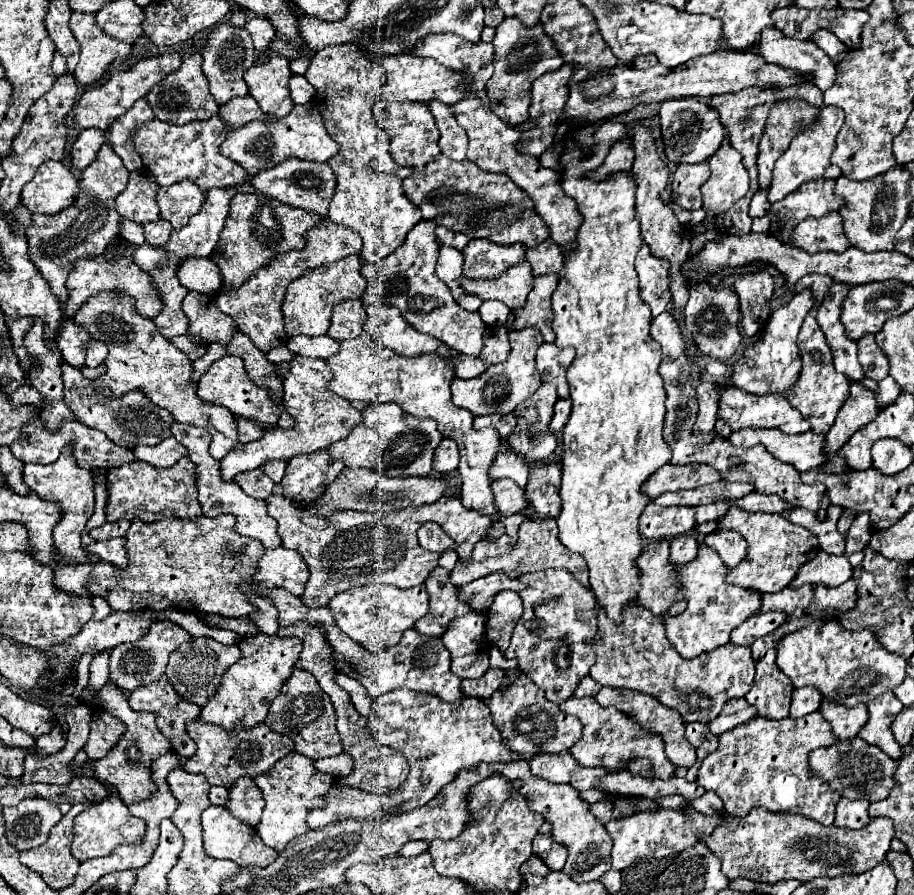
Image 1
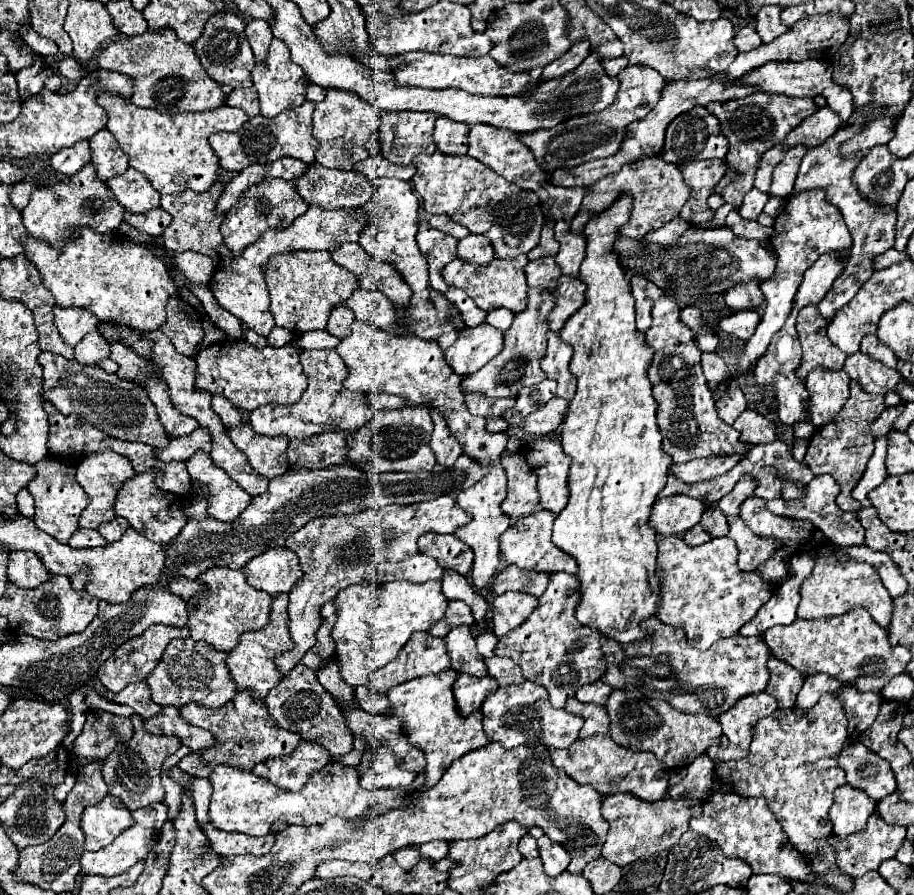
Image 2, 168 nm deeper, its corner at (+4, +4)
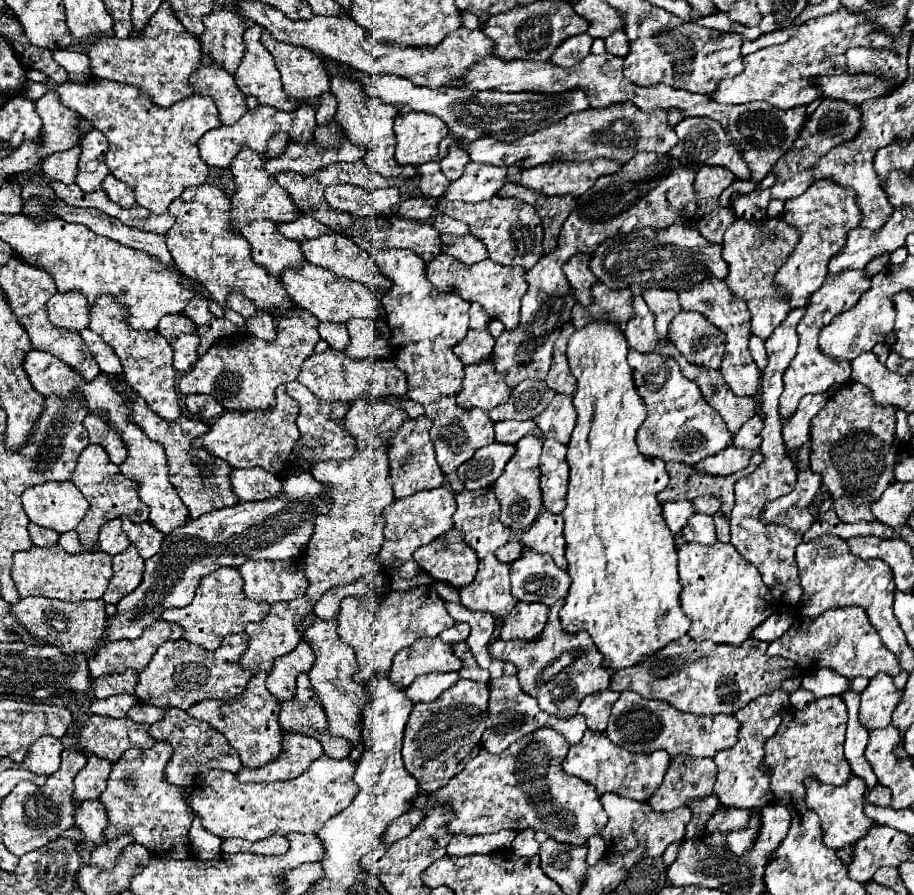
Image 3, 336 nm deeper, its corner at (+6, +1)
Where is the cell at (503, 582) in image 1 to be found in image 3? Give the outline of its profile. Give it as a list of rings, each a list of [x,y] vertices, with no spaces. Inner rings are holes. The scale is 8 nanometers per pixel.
[[[536,551],[524,553],[510,565],[512,591],[518,601],[534,601],[552,607],[558,599],[566,599],[570,575],[560,569],[550,555]]]

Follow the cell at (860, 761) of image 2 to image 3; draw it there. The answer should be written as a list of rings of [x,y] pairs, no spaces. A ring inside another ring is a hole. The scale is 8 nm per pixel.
[[[876,785],[872,789],[872,793],[868,795],[868,801],[872,805],[880,805],[880,807],[888,807],[890,805],[890,789],[882,787],[882,785]]]

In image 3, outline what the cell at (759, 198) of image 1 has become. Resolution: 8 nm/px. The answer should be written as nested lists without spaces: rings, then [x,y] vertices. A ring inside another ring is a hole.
[[[760,189],[760,191],[748,193],[748,195],[740,195],[740,197],[730,201],[734,213],[742,219],[748,219],[748,221],[766,219],[768,203],[770,203],[770,191],[768,189]]]

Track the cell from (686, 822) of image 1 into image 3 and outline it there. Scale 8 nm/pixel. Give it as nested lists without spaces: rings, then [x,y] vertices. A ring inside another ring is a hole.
[[[604,793],[600,797],[600,801],[602,801],[602,805],[604,805],[606,813],[608,813],[608,823],[600,831],[600,835],[606,841],[608,851],[612,851],[612,853],[632,851],[638,845],[638,839],[646,837],[648,857],[660,857],[666,851],[666,847],[670,843],[674,843],[674,839],[682,839],[684,837],[684,825],[690,819],[690,813],[682,813],[688,807],[674,809],[674,811],[668,811],[668,813],[656,813],[650,807],[646,807],[646,803],[630,801],[626,797],[616,795],[616,793]]]

